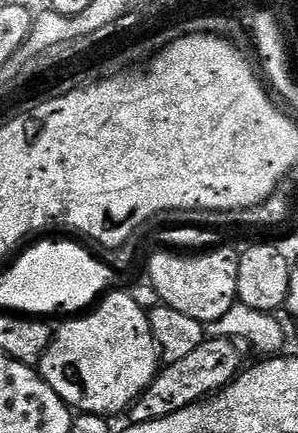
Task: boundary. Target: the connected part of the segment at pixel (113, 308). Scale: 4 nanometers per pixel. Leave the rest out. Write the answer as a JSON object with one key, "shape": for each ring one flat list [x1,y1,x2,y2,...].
{"shape":[[129,292,105,294,85,315,66,319,62,326,57,326,50,347,40,362,42,378,60,395,60,399,78,413,96,413,111,415,127,410,136,398,150,386,160,368,160,358,150,334,150,319,147,310,132,299]]}

